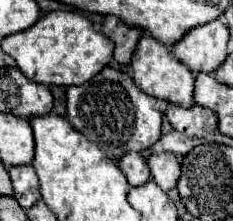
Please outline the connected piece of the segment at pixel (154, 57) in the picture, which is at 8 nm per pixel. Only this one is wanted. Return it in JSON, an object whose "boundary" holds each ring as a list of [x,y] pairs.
{"boundary":[[[143,36],[137,44],[137,50],[133,54],[131,60],[131,68],[133,68],[133,82],[137,84],[137,88],[153,98],[159,100],[167,100],[171,104],[177,104],[181,108],[189,108],[193,106],[193,72],[187,70],[185,66],[181,66],[177,62],[177,58],[173,58],[171,50],[167,46],[163,46],[161,42],[157,42],[151,36]]]}

